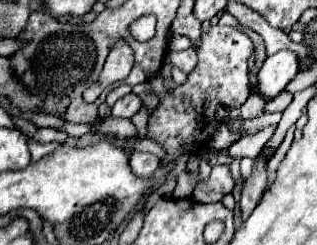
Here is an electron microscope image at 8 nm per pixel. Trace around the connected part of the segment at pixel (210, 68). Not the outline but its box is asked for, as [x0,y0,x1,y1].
[147,25,253,165]

